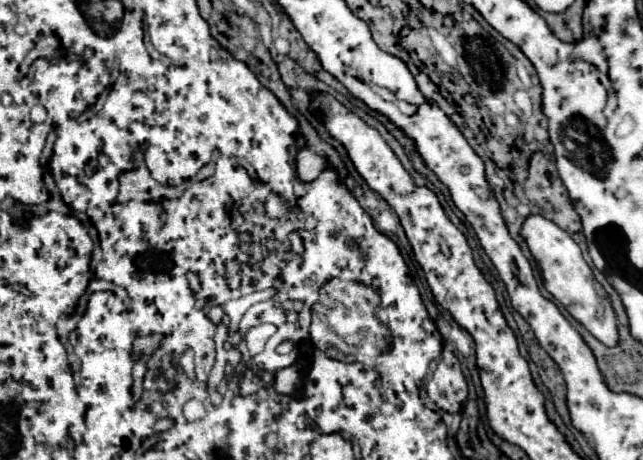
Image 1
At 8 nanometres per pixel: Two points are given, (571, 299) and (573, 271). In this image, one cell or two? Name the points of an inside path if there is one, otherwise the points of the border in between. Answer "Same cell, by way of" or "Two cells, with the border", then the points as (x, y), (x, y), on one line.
Same cell, by way of (574, 285)

